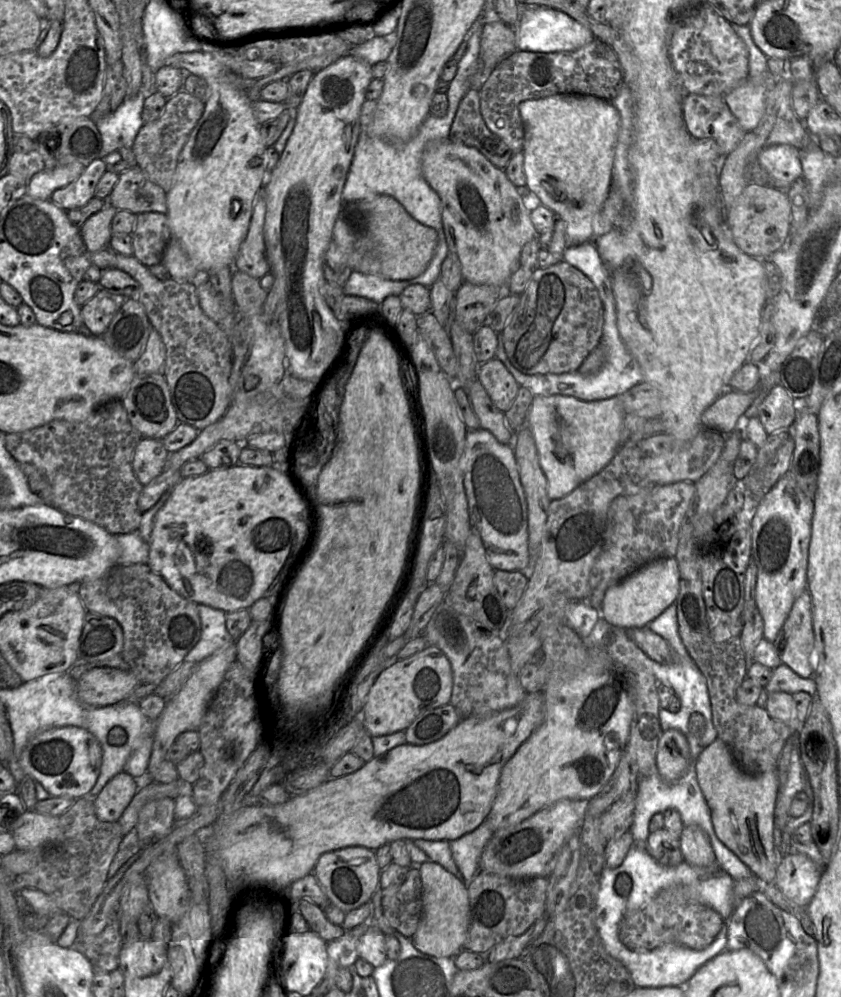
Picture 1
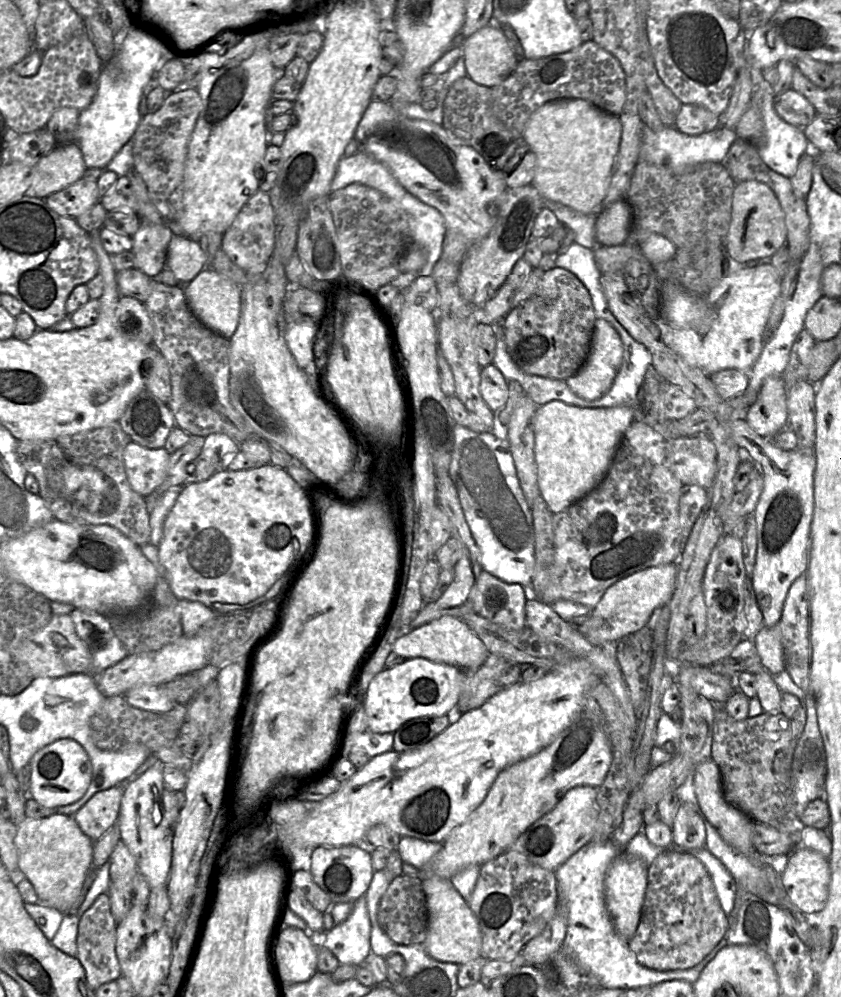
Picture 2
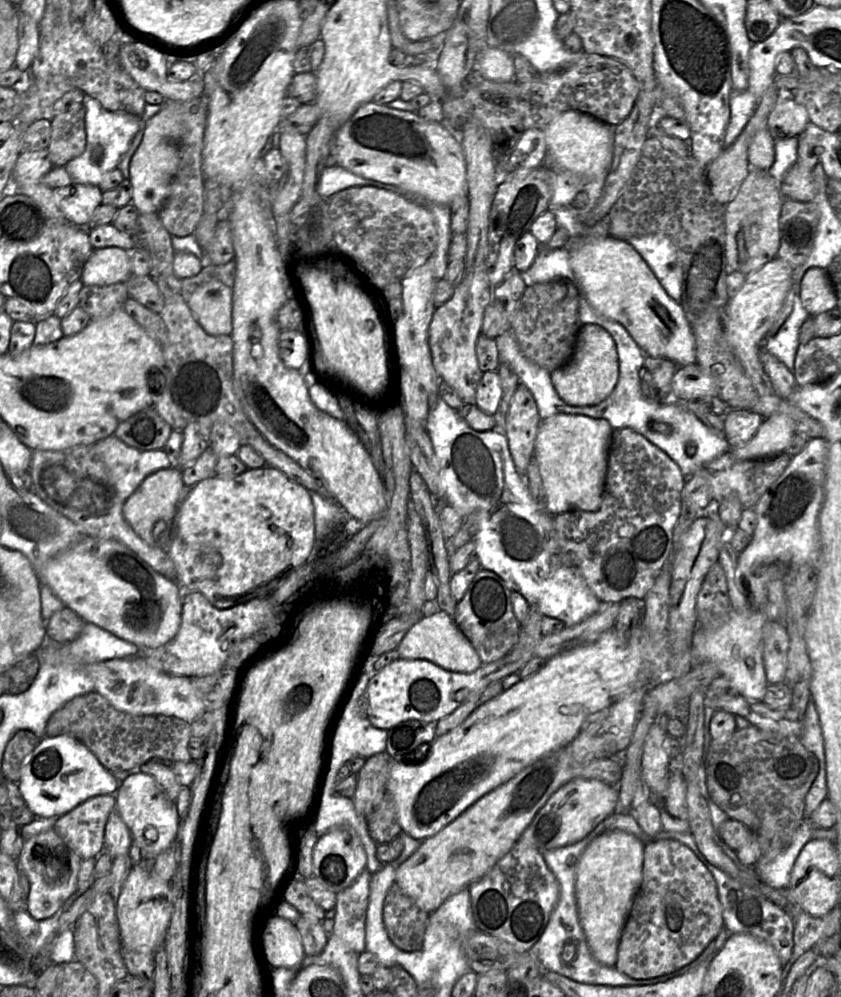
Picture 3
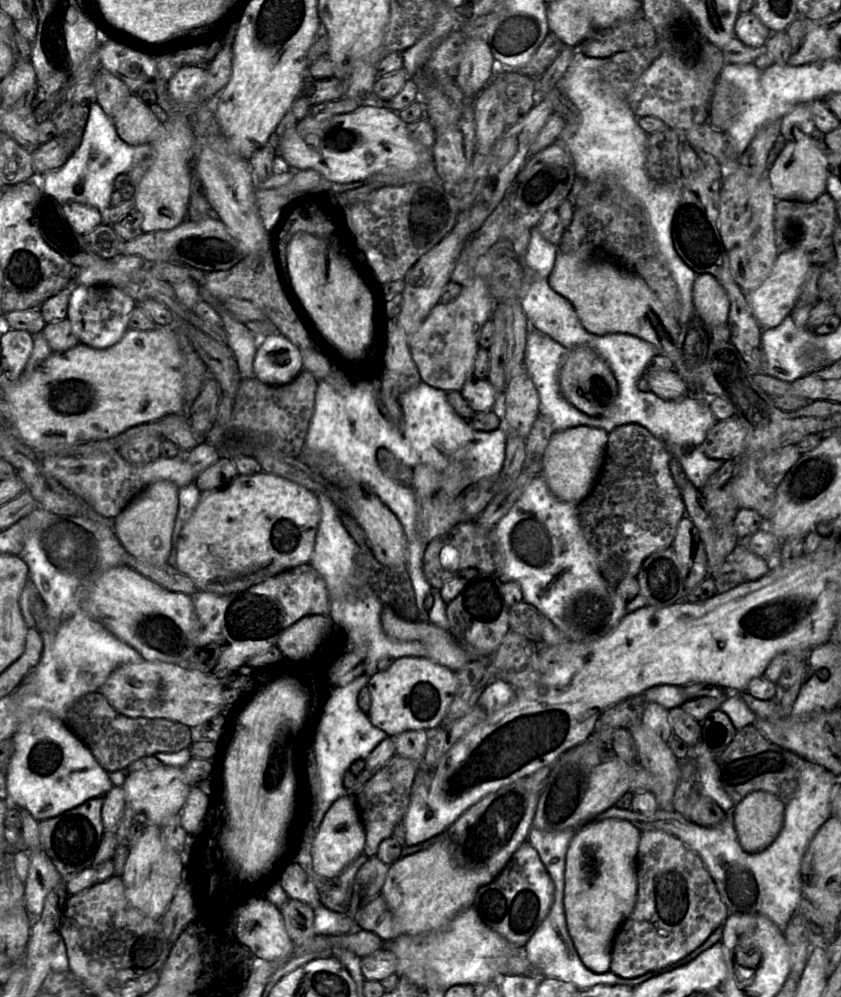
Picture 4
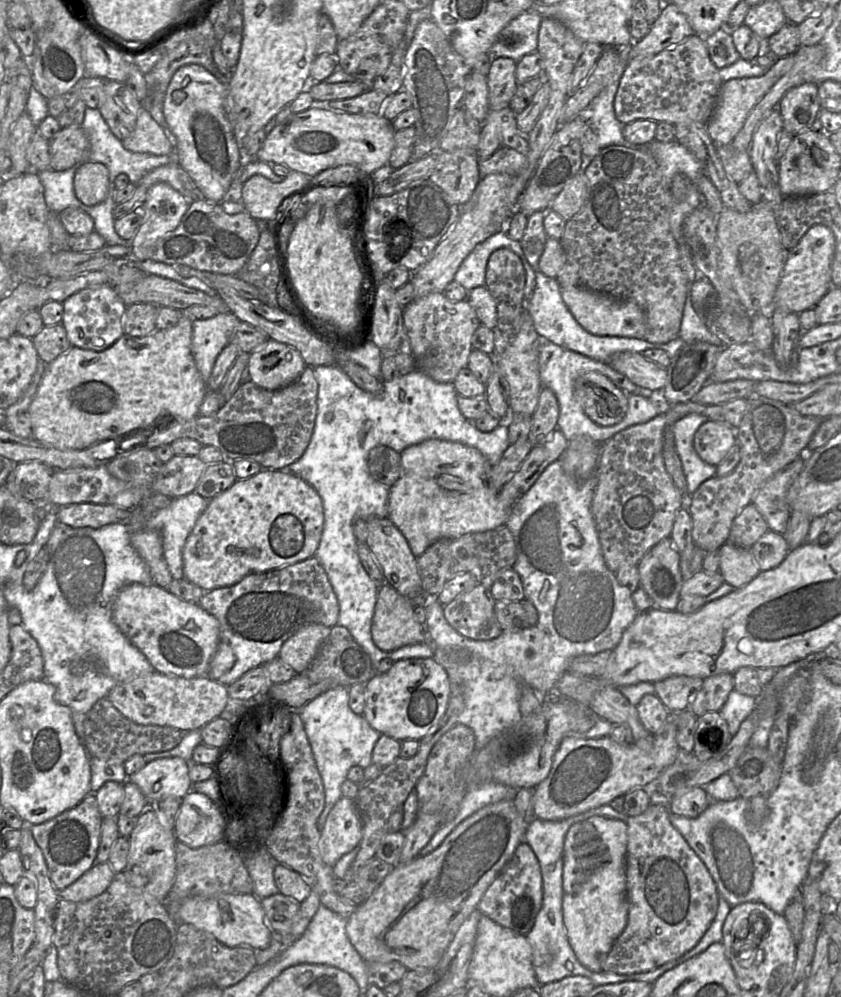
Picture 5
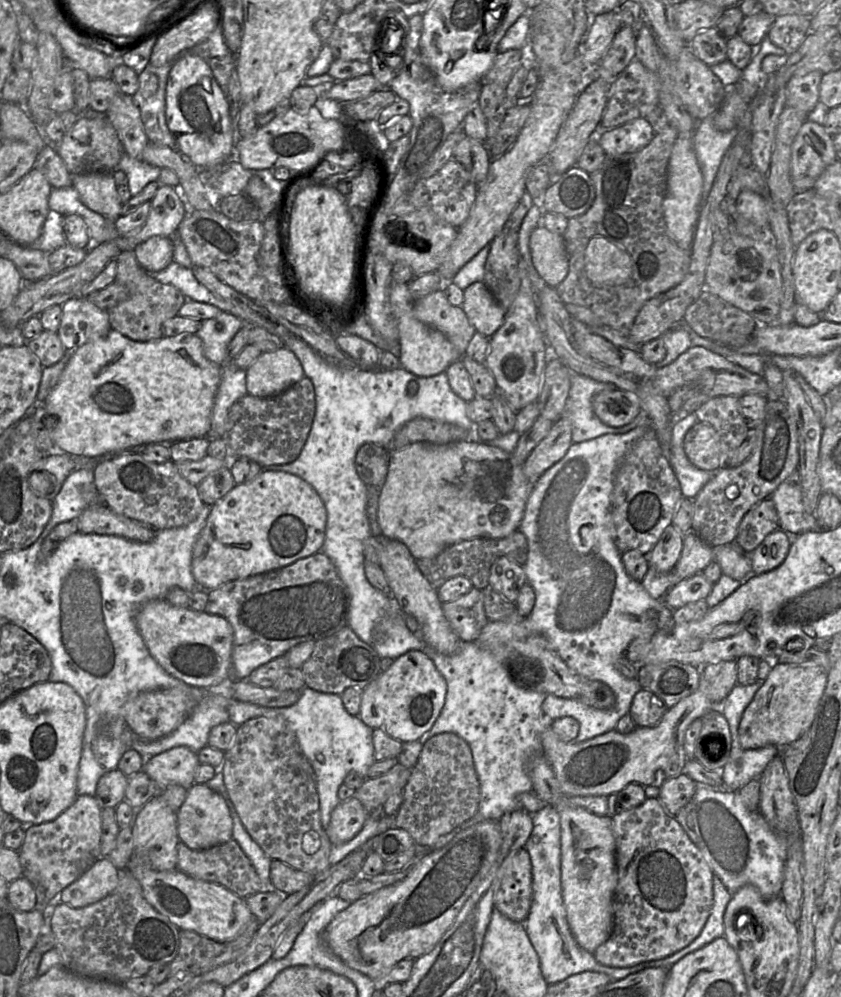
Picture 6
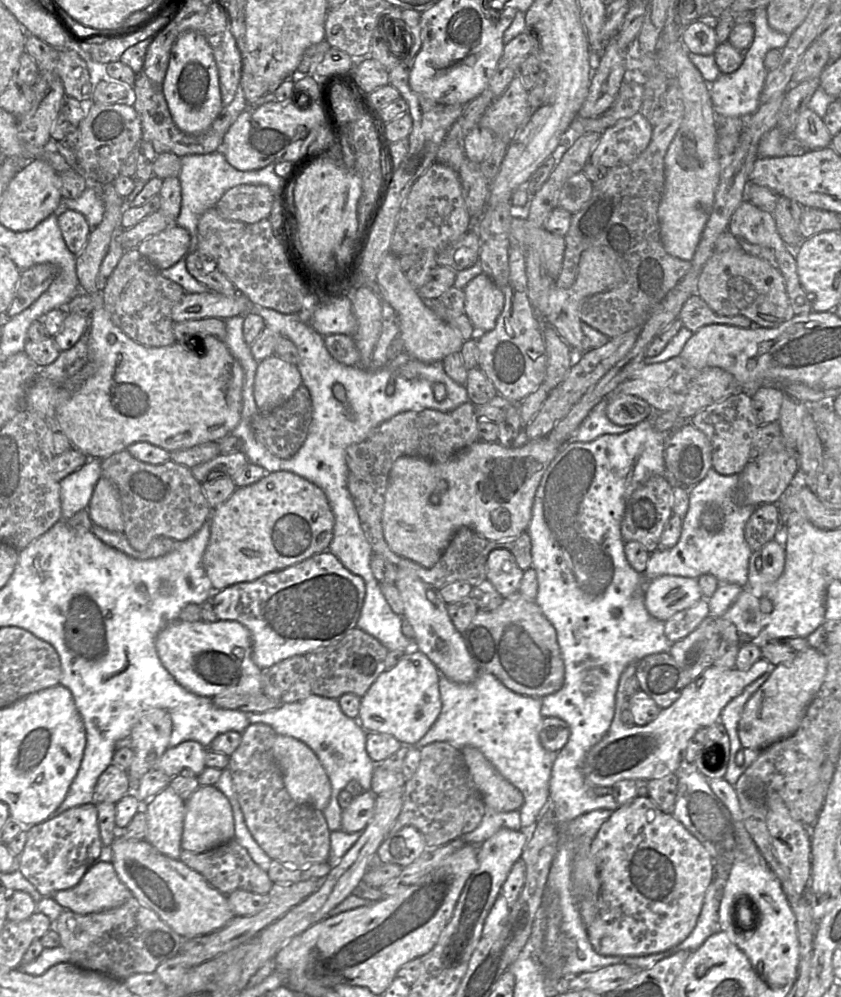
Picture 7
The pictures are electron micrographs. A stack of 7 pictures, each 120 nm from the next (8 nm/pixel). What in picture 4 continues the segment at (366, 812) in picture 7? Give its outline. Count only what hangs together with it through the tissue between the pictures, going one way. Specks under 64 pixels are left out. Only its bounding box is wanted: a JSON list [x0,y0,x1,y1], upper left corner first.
[312,795,365,879]

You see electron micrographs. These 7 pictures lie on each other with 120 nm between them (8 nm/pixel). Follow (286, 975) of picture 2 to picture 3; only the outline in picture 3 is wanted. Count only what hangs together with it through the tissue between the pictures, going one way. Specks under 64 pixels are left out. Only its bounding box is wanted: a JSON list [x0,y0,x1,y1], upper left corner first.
[263,915,305,971]

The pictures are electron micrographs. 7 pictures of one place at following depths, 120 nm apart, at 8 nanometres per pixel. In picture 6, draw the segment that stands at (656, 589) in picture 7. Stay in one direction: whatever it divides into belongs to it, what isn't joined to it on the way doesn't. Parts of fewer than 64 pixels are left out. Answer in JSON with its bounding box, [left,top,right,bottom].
[663,573,713,610]

